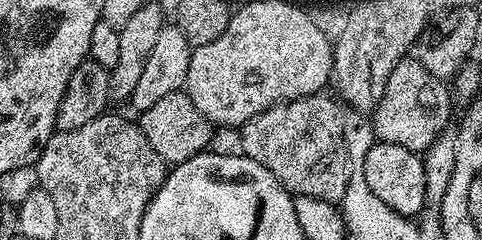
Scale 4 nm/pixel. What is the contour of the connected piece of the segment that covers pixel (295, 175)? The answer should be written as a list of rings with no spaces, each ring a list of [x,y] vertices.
[[[329,93],[309,94],[303,98],[294,98],[291,102],[278,102],[264,112],[252,116],[240,127],[242,134],[241,153],[247,158],[256,160],[256,164],[264,164],[285,190],[294,196],[312,196],[316,200],[341,203],[344,192],[348,192],[350,179],[350,161],[346,151],[346,126],[338,106],[329,98]]]

